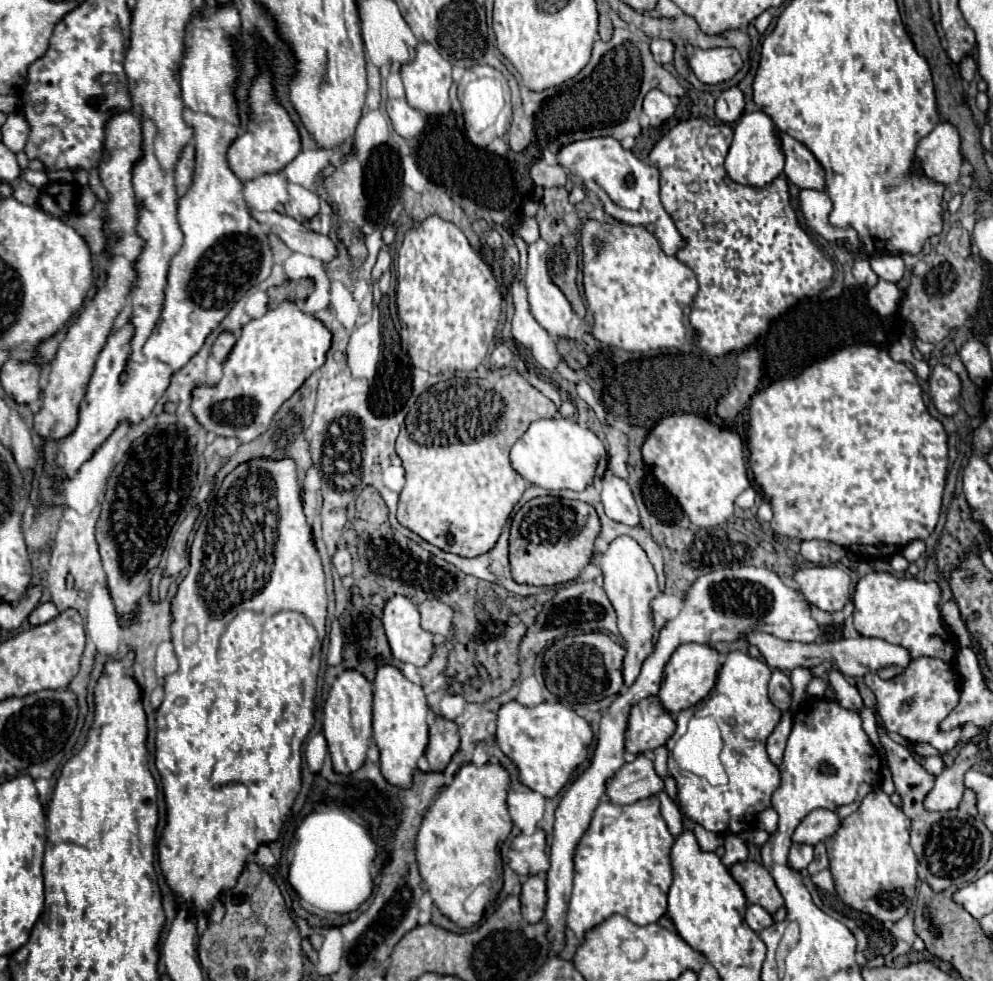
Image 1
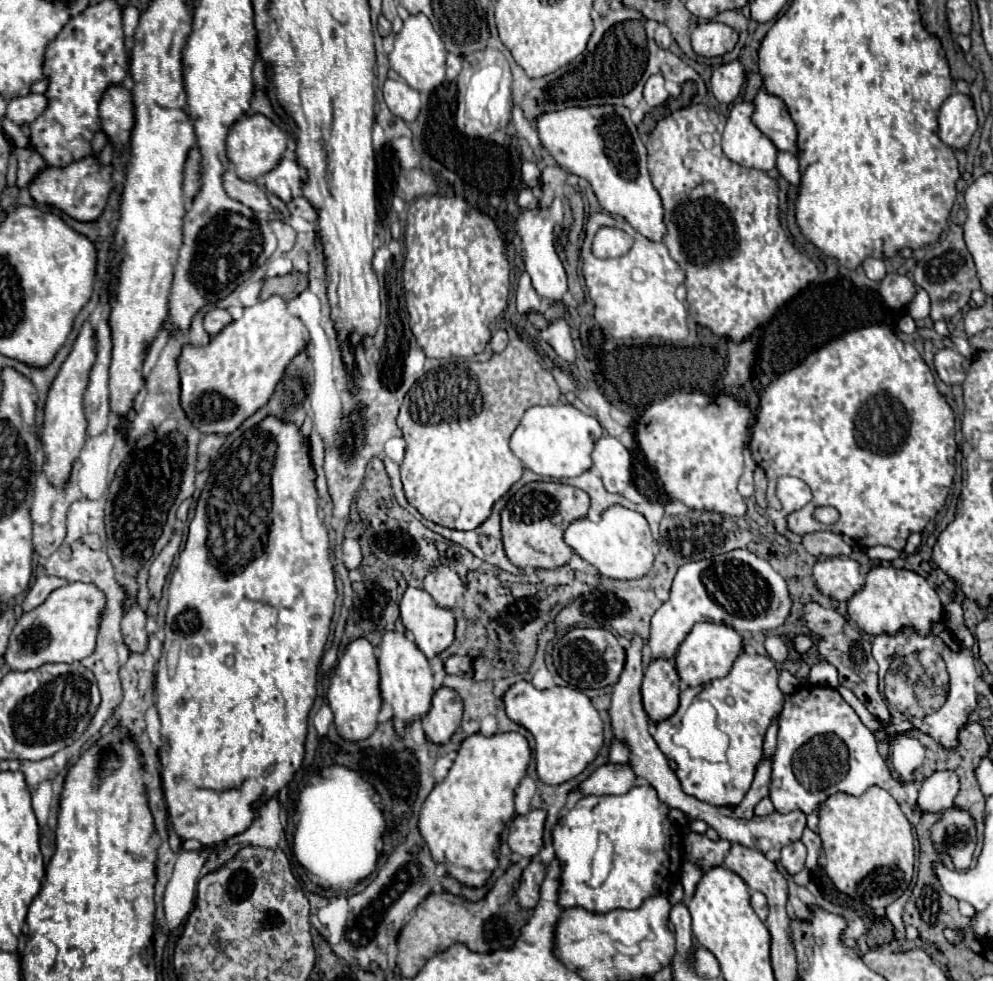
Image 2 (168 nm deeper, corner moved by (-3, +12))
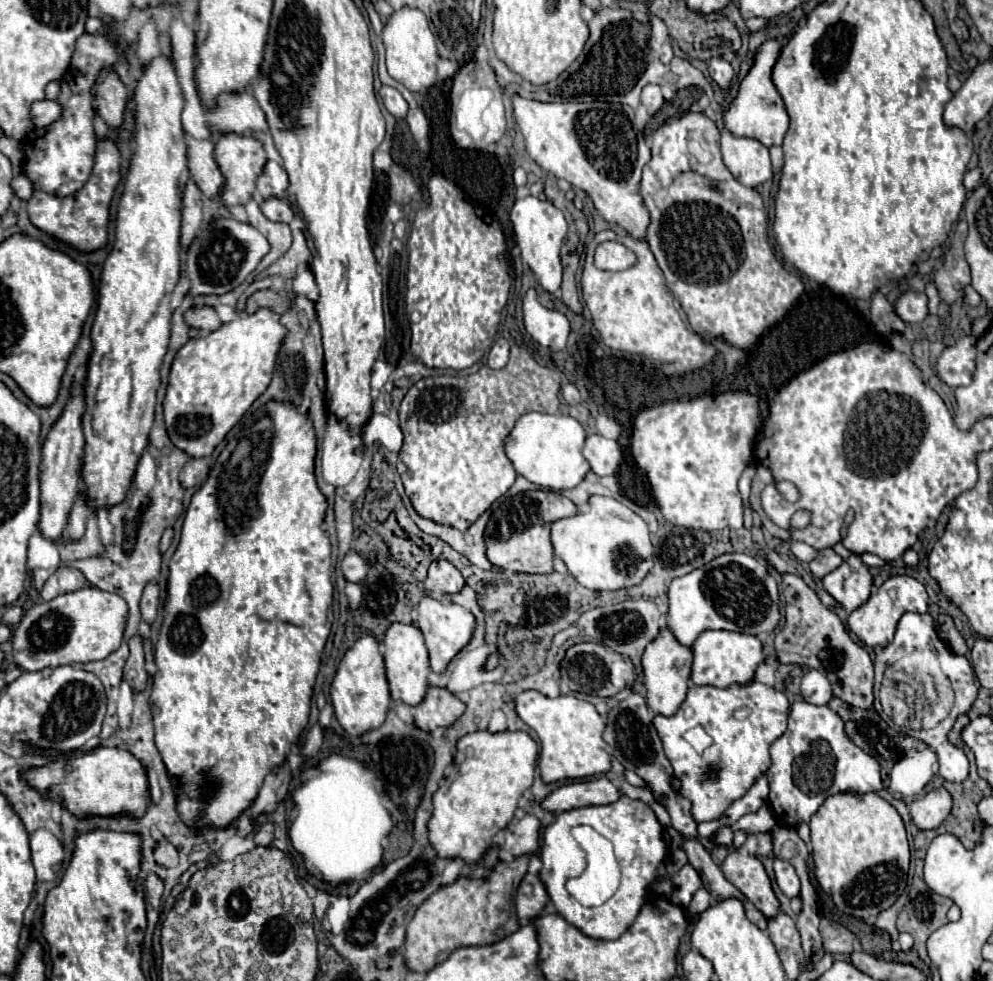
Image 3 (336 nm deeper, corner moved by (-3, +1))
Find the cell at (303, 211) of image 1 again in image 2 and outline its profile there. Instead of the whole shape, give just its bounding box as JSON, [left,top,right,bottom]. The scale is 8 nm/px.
[265,158,307,202]

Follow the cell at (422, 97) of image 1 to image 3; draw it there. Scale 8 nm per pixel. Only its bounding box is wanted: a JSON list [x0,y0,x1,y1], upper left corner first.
[383,7,437,93]

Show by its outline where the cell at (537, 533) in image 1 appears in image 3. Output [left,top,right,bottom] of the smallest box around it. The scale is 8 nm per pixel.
[485,491,577,573]

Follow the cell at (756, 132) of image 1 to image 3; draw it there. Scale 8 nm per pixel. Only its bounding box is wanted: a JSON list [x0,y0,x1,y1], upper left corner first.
[721,129,773,187]

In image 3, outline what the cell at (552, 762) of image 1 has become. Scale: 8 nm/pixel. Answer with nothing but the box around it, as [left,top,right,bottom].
[515,691,611,783]

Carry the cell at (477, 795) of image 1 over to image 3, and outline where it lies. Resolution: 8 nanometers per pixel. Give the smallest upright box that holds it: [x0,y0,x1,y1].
[427,731,537,867]

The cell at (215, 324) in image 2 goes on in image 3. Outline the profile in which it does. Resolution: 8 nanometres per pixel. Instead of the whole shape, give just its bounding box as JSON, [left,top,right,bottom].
[185,307,223,333]

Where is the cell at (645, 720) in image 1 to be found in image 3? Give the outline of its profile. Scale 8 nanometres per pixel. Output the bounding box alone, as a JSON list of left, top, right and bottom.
[643,629,691,717]

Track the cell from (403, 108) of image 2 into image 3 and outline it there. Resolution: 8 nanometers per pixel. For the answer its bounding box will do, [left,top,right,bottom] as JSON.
[379,87,409,119]

